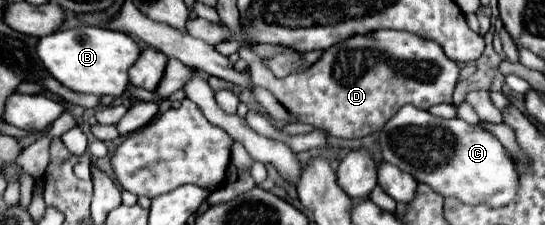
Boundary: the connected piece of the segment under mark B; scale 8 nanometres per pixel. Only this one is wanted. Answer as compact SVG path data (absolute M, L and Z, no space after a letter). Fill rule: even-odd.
M77 26L71 30L59 30L43 36L37 42L37 56L49 74L63 86L83 94L111 94L121 96L129 84L127 70L139 58L141 50L133 38L125 32L99 28L99 26Z

